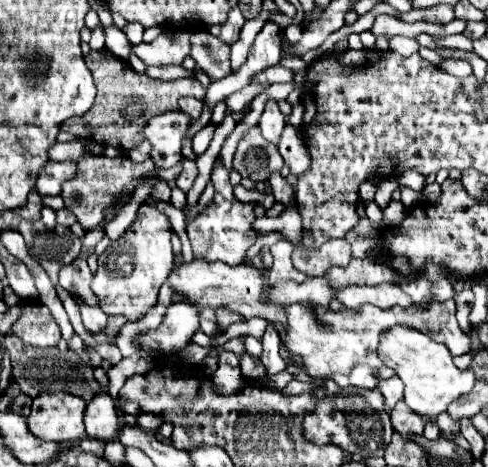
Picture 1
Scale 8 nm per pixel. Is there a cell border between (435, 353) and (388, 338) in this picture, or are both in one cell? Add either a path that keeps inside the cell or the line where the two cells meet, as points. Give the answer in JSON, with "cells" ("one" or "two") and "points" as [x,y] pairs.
{"cells":"one","points":[[420,357]]}

